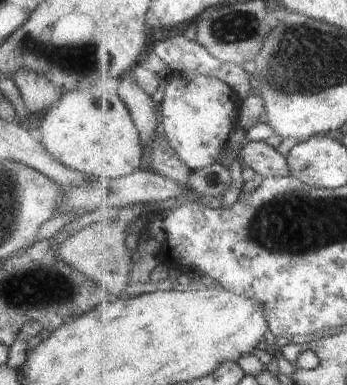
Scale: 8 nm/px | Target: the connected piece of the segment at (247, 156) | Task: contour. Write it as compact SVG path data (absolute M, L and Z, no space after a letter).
M261 140L244 142L237 157L243 168L251 168L263 179L284 178L291 175L286 156L283 157L276 148Z

